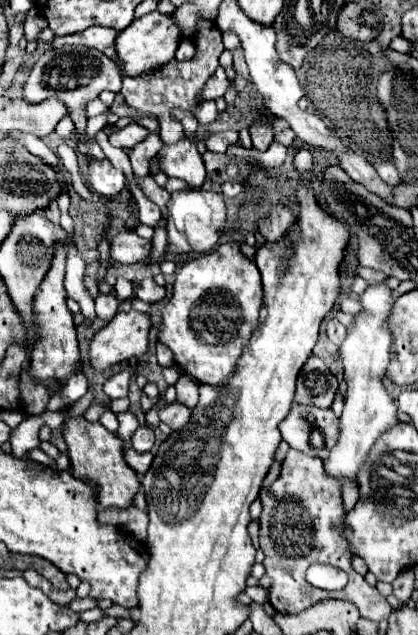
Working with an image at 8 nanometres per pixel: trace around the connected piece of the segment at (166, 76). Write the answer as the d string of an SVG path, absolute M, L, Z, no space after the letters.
M201 18L197 22L197 34L193 38L195 42L195 58L193 60L187 60L187 62L171 62L165 66L158 68L151 74L143 74L141 78L123 78L123 88L121 88L121 94L125 98L125 102L135 108L137 112L149 112L149 114L155 114L159 118L159 124L161 124L161 140L165 142L177 142L183 138L183 128L177 126L175 118L173 118L173 110L185 110L185 112L191 112L197 104L199 104L199 96L197 92L201 92L201 86L205 86L207 79L217 70L219 66L219 57L225 46L223 46L222 32L219 32L219 28L215 28L215 24L211 20L205 20Z

